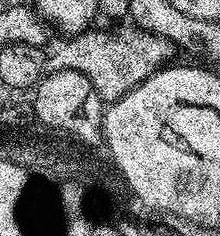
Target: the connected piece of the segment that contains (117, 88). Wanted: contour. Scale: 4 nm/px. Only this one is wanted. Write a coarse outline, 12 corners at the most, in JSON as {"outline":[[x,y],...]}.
{"outline":[[91,27],[48,54],[118,101],[173,59],[166,37]]}

